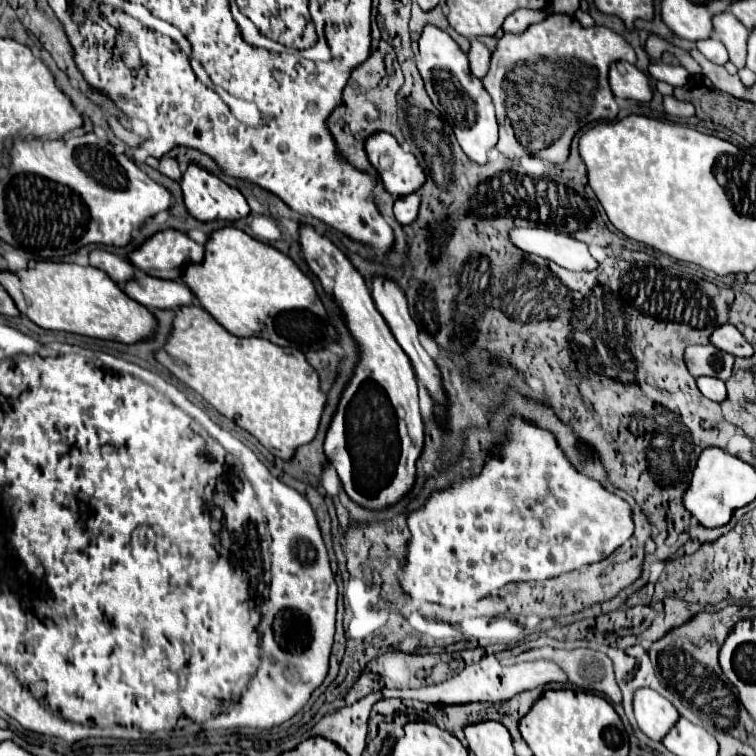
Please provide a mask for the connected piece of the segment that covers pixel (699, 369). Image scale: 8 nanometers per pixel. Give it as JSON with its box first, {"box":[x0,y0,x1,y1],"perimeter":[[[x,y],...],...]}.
{"box":[684,344,734,380],"perimeter":[[[712,344],[688,346],[684,352],[684,364],[694,378],[714,376],[720,380],[728,380],[732,374],[734,356],[714,348]]]}

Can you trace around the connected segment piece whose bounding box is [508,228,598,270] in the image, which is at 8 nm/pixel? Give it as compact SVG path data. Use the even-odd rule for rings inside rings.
M514 228L508 236L522 252L552 260L566 270L594 270L598 266L588 246L566 234L556 234L546 228Z

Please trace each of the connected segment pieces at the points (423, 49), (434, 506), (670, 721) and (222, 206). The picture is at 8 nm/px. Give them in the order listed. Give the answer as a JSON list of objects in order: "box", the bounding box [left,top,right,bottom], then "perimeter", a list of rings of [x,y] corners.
[{"box":[418,26,498,162],"perimeter":[[[428,26],[420,38],[420,60],[418,70],[424,78],[426,92],[432,104],[438,108],[442,118],[452,126],[454,136],[464,150],[464,154],[478,162],[486,162],[486,152],[498,142],[498,124],[494,116],[494,104],[490,94],[484,90],[482,82],[472,76],[466,54],[458,48],[458,44],[442,30]]]},{"box":[400,418,634,606],"perimeter":[[[512,418],[510,426],[508,426],[508,440],[500,446],[500,450],[494,452],[494,456],[486,462],[482,472],[476,478],[456,482],[450,490],[432,494],[422,510],[412,512],[408,516],[408,526],[410,526],[410,532],[412,532],[412,540],[408,544],[408,562],[400,570],[400,584],[402,584],[404,592],[408,592],[418,602],[428,600],[428,602],[438,602],[438,604],[444,604],[444,606],[460,606],[460,604],[470,604],[470,602],[476,602],[476,600],[480,600],[484,596],[490,596],[492,592],[496,592],[500,586],[504,586],[508,582],[546,580],[546,578],[558,576],[562,572],[570,572],[570,570],[576,570],[580,566],[600,562],[602,558],[612,554],[618,546],[622,546],[632,536],[634,522],[632,522],[630,506],[622,498],[612,496],[598,482],[578,474],[572,468],[572,464],[568,462],[564,452],[558,448],[556,438],[554,438],[552,432],[548,432],[548,430],[544,430],[540,426],[530,426],[530,424],[526,424],[526,422],[522,422],[518,418]]]},{"box":[634,688,678,740],"perimeter":[[[640,688],[634,694],[634,714],[638,728],[652,740],[662,740],[678,722],[678,710],[656,690]]]},{"box":[182,164,250,222],"perimeter":[[[190,164],[188,170],[184,172],[182,176],[182,192],[184,192],[184,204],[188,208],[188,212],[202,220],[202,222],[208,222],[208,220],[228,220],[228,222],[236,222],[244,216],[250,214],[250,206],[246,202],[246,198],[240,194],[240,190],[228,186],[226,182],[222,182],[218,176],[214,176],[212,172],[204,170],[202,166],[196,166],[196,164]]]}]

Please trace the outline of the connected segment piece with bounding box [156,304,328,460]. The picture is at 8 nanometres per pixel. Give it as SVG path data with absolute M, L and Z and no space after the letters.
M184 306L176 312L174 330L168 344L156 352L156 360L162 362L178 380L194 388L206 402L210 402L220 414L236 420L240 428L256 436L274 456L292 460L294 452L310 444L318 432L322 412L326 408L326 394L320 390L318 372L308 364L300 350L282 348L262 338L238 338L228 334L202 306Z

